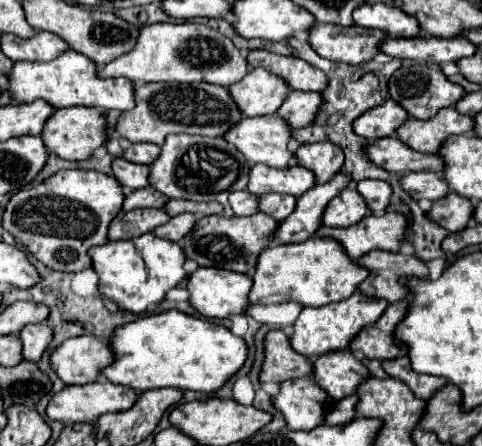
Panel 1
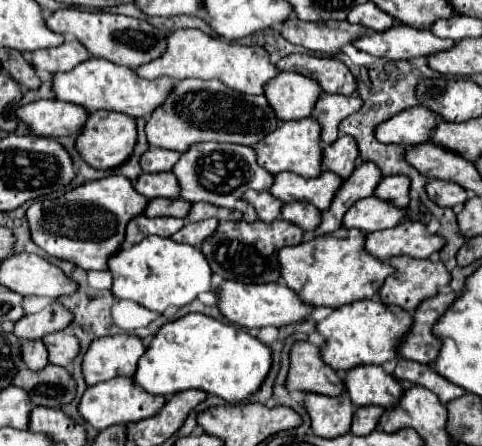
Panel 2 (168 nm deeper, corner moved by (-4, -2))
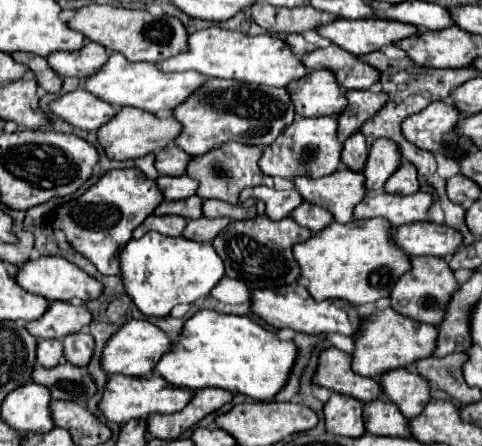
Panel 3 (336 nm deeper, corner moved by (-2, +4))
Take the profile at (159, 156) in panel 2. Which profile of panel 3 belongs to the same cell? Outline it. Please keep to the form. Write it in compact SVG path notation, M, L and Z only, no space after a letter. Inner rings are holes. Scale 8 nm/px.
M166 146L156 154L156 170L166 176L182 176L188 166L188 154L182 152L178 146Z

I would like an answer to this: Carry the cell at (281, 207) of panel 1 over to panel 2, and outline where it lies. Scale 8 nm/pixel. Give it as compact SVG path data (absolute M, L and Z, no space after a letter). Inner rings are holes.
M290 202L284 204L282 218L300 226L306 232L314 232L320 226L320 210L312 204L300 204L300 202Z

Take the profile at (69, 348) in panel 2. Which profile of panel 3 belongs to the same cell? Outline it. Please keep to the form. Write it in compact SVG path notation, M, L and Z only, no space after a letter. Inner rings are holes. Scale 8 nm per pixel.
M78 332L74 336L64 336L62 340L64 344L64 360L74 364L74 366L86 366L90 356L92 356L92 348L94 348L94 340L88 332Z

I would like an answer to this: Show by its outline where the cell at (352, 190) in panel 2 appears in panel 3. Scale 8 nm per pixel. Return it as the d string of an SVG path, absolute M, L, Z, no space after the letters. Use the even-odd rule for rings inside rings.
M378 138L370 146L368 160L364 164L362 174L366 176L366 190L374 192L384 186L384 182L396 172L400 166L400 152L392 140Z

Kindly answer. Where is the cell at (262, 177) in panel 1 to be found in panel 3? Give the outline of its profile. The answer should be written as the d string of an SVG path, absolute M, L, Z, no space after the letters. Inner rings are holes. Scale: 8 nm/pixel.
M342 168L330 176L314 178L298 178L292 180L294 188L298 188L300 196L316 206L332 212L336 222L350 222L354 206L364 198L364 176L362 172L352 172Z

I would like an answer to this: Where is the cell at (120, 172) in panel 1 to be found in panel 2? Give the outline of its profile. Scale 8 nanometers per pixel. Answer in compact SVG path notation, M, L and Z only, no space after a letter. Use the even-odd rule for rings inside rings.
M172 172L142 174L136 180L136 190L146 198L180 198L180 184Z

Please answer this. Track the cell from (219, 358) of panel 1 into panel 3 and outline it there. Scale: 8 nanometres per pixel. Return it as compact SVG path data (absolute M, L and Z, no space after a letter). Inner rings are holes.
M198 310L184 322L180 336L172 344L172 352L158 360L154 372L174 386L194 390L222 388L254 400L270 400L284 386L294 358L294 342L278 340L272 330L266 330L254 318Z

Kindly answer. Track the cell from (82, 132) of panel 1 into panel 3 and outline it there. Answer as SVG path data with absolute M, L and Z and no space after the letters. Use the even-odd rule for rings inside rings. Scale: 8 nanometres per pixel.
M122 106L114 114L114 118L110 118L106 124L98 128L96 134L98 134L98 142L102 144L110 160L134 160L150 152L158 152L168 142L172 142L180 134L180 124L174 118L156 118L154 114L144 112L140 108Z

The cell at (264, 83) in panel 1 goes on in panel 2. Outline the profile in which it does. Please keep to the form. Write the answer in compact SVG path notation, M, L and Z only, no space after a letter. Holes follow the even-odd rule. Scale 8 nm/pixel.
M280 72L268 86L264 86L264 94L282 120L300 120L312 114L322 96L322 88L316 80L302 74Z

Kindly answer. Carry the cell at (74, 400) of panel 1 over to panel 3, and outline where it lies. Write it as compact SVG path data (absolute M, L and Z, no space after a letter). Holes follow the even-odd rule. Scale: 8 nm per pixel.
M112 374L108 376L102 400L98 402L98 410L104 414L106 420L116 422L116 424L124 424L128 420L140 418L146 420L150 414L172 414L182 410L188 400L192 398L194 390L190 388L178 388L178 386L170 386L164 378L160 378L158 374L152 376L126 376L126 374Z

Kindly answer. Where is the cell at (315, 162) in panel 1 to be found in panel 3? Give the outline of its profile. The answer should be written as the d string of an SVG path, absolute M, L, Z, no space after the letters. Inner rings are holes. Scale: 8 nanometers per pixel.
M354 132L342 148L342 164L354 172L360 172L364 168L368 156L368 144L362 132Z

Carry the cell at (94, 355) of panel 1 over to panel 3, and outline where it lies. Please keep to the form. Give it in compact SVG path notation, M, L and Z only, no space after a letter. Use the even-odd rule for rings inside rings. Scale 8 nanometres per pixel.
M130 320L130 324L124 324L106 342L106 348L102 350L102 356L100 356L100 366L108 376L120 374L120 372L126 376L146 376L148 372L152 372L162 352L168 352L170 346L172 346L172 340L148 320Z

